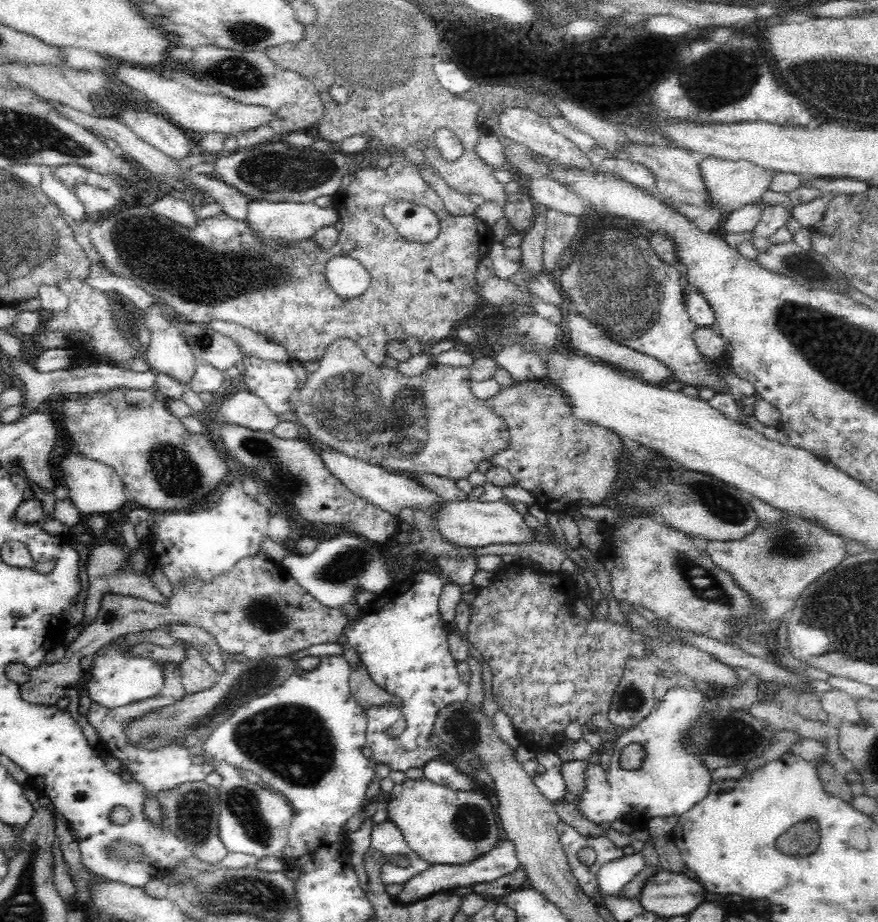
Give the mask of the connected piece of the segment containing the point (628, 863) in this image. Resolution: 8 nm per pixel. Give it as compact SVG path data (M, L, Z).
M641 851L612 860L599 868L597 886L603 895L618 895L644 868L646 865Z

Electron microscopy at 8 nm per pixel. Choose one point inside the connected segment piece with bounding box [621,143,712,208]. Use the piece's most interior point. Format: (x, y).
(678, 178)

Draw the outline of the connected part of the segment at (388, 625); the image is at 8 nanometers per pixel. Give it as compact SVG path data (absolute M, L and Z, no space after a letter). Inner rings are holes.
M426 571L412 572L405 579L390 585L380 594L380 600L372 606L374 612L363 614L358 621L349 622L344 629L345 640L350 648L356 649L359 658L366 665L372 681L381 689L398 697L400 704L372 705L366 710L367 731L365 746L372 749L376 764L386 764L394 772L406 772L410 768L422 768L426 762L440 754L436 744L428 744L428 738L434 736L434 727L438 712L448 704L464 703L468 698L468 686L461 682L456 670L456 661L449 651L448 636L450 630L441 622L438 601L444 585L448 582L442 574ZM402 716L406 722L404 731L393 738L388 728Z

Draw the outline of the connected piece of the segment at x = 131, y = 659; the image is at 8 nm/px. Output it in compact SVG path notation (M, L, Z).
M120 638L104 644L92 656L92 666L89 669L92 677L87 685L88 696L92 701L112 710L154 698L162 693L164 672L161 672L161 664L152 659L133 656L131 649L132 646L126 644L126 638Z

